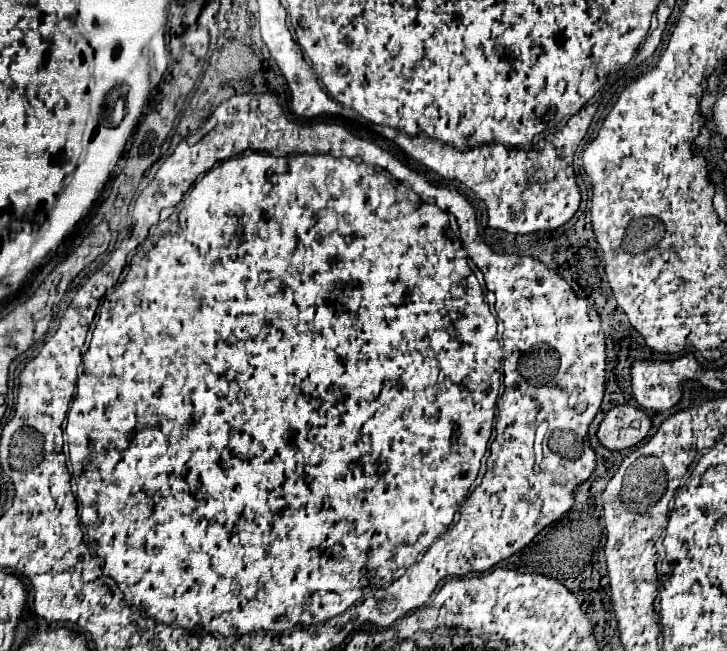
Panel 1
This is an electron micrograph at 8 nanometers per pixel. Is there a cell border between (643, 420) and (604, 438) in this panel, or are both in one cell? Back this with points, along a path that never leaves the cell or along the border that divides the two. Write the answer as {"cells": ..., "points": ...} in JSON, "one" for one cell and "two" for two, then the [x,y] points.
{"cells":"one","points":[[641,435],[614,442]]}

